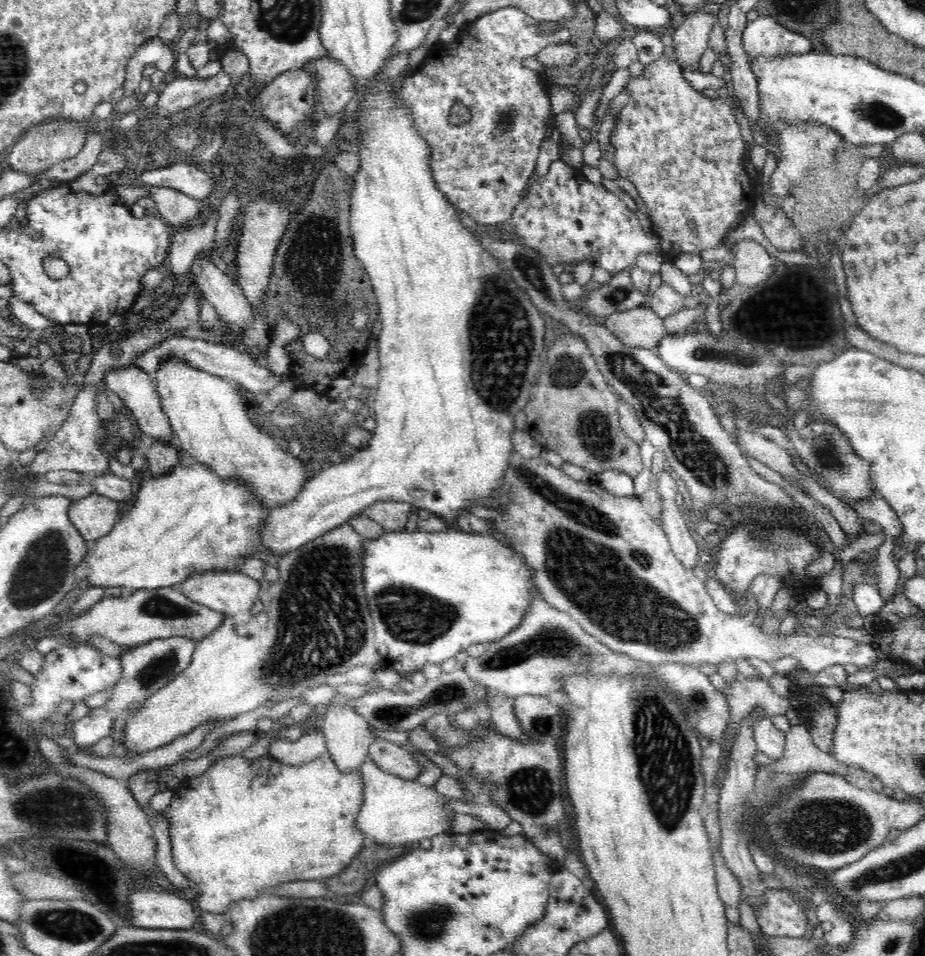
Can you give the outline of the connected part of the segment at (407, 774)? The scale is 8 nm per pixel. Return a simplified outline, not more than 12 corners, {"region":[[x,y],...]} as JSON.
{"region":[[374,739],[369,756],[380,770],[416,781],[418,761],[406,749]]}

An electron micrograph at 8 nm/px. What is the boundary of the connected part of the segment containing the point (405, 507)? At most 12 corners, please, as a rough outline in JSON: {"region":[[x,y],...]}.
{"region":[[380,501],[364,511],[386,531],[402,531],[411,504]]}

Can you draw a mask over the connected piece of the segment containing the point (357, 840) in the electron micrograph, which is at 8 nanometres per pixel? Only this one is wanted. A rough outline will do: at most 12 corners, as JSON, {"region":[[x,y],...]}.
{"region":[[230,756],[182,782],[174,865],[236,900],[342,872],[362,772]]}

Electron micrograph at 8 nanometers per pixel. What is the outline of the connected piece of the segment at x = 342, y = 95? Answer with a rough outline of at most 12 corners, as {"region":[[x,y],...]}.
{"region":[[316,60],[319,108],[328,118],[354,102],[357,80],[339,60]]}

